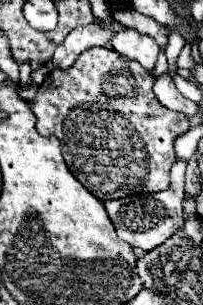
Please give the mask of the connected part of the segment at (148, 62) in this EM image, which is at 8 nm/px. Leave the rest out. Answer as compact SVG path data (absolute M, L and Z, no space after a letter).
M122 29L112 35L112 49L122 57L138 61L146 71L152 71L156 65L156 57L160 53L158 43L150 35L142 35L134 29Z

